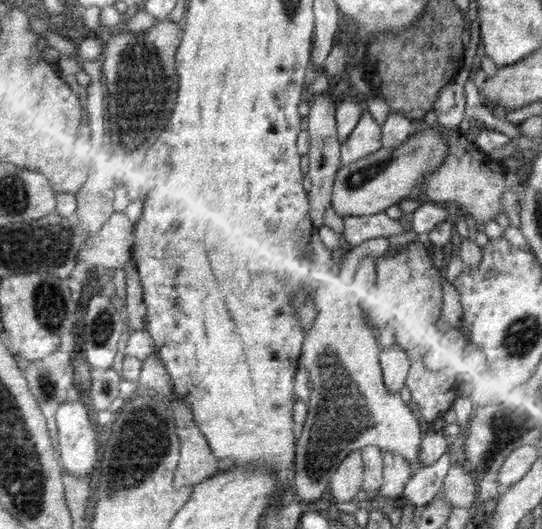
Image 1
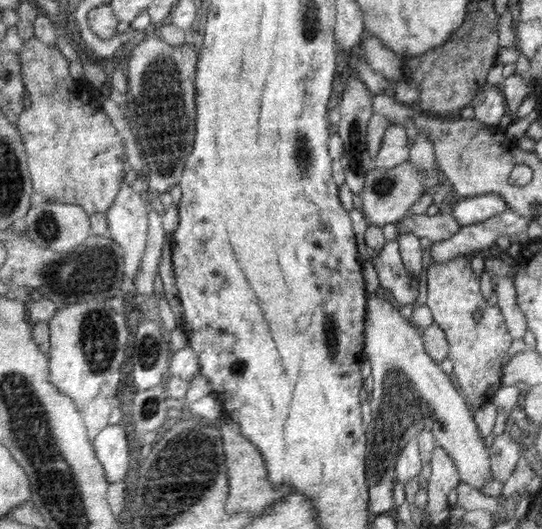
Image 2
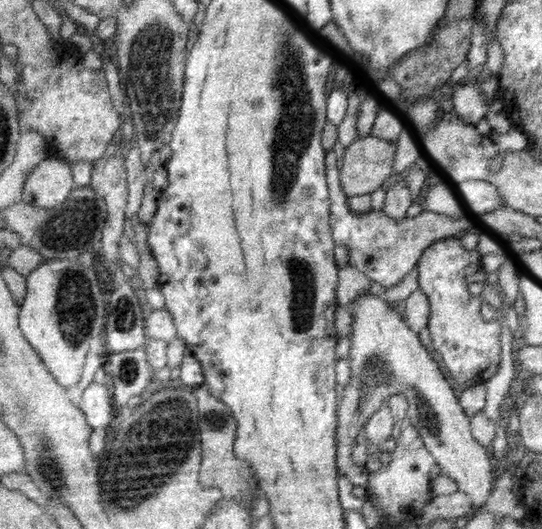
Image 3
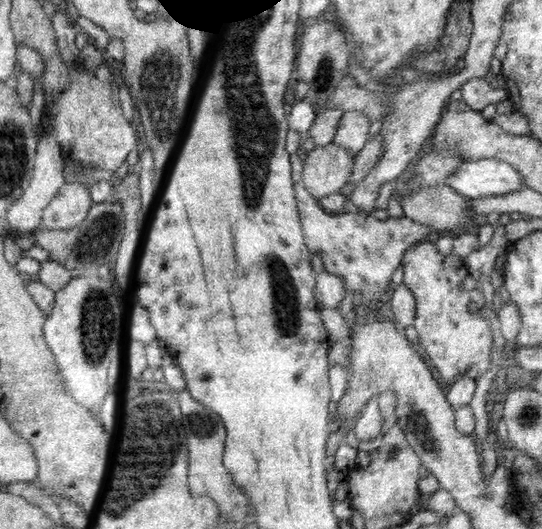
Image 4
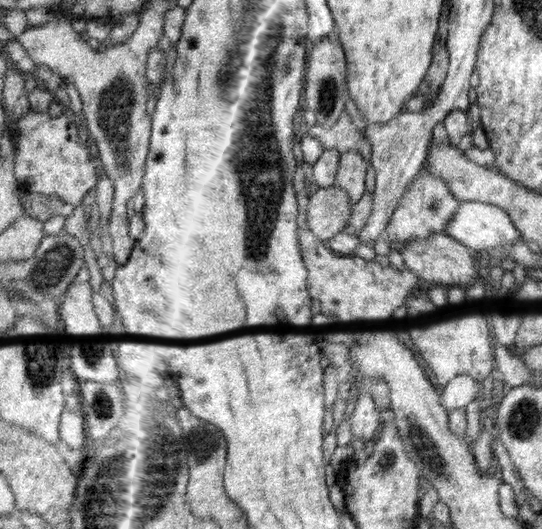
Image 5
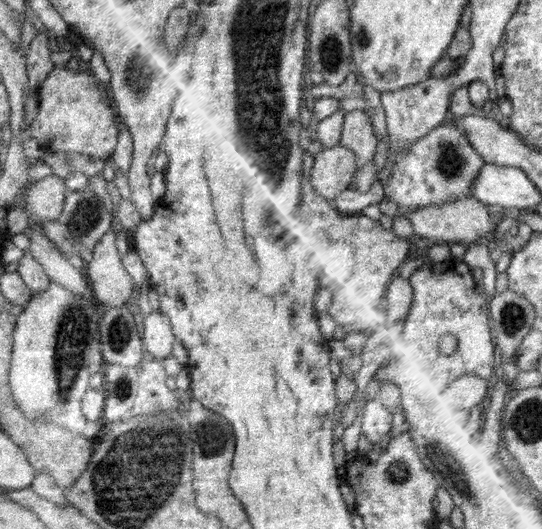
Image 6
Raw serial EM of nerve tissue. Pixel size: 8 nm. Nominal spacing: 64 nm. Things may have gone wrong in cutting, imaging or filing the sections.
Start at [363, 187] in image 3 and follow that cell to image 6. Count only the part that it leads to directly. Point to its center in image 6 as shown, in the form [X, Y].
[333, 170]

